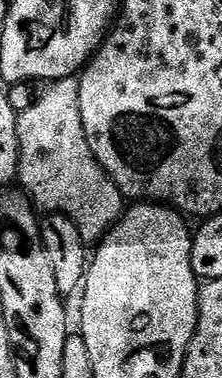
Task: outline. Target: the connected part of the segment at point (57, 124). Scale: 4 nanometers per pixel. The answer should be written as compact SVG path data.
M79 78L54 79L47 84L45 91L37 94L30 109L19 112L16 117L18 125L18 149L20 150L19 186L32 201L37 212L49 215L65 215L78 225L82 241L89 245L99 244L100 240L116 226L126 210L126 200L117 189L116 183L102 169L86 141L86 129L82 125L80 108Z

